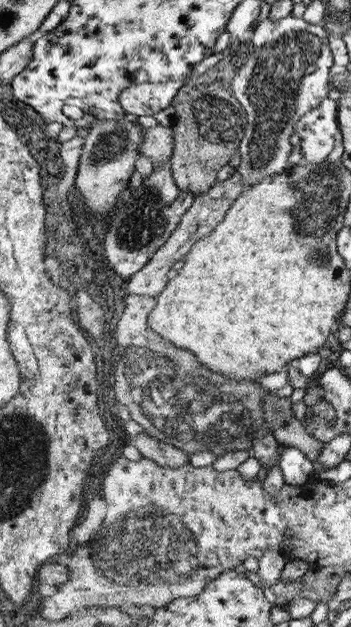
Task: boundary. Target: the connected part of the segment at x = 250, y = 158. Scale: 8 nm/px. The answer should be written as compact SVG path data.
M290 16L282 20L265 19L259 22L259 34L255 36L255 46L249 58L242 60L238 75L234 79L235 96L245 109L249 132L239 146L241 162L236 170L241 173L243 184L248 188L267 176L279 174L290 168L292 145L289 138L297 127L298 120L307 112L322 104L329 92L329 72L333 66L333 49L330 47L331 34L322 24L309 24L303 18Z

